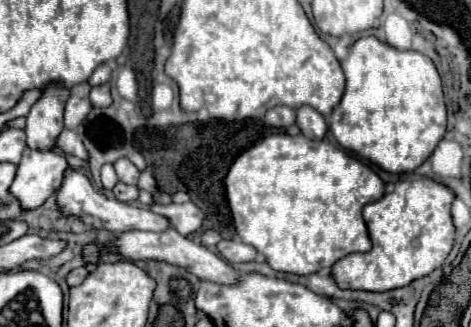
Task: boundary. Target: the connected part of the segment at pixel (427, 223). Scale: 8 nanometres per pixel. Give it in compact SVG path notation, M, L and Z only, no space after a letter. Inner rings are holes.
M401 180L393 192L363 208L373 248L365 254L347 254L331 268L331 276L339 288L387 292L409 286L413 280L441 268L455 244L455 226L451 220L451 202L455 194L431 180Z

